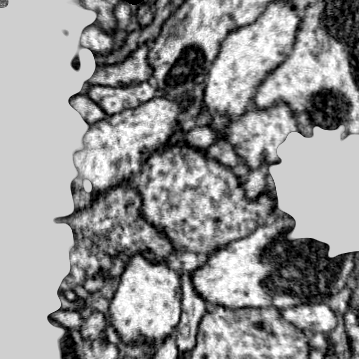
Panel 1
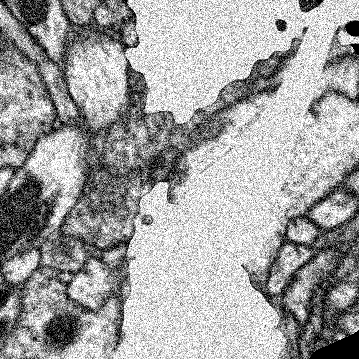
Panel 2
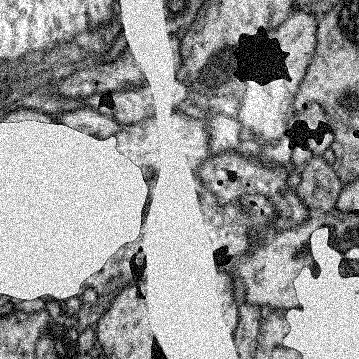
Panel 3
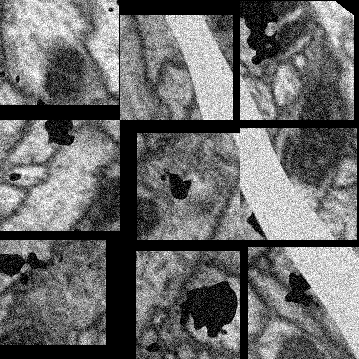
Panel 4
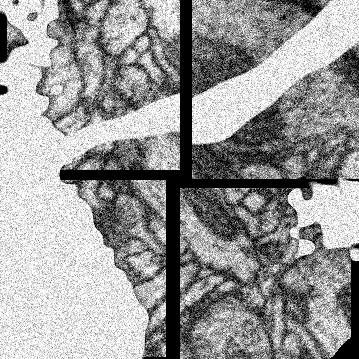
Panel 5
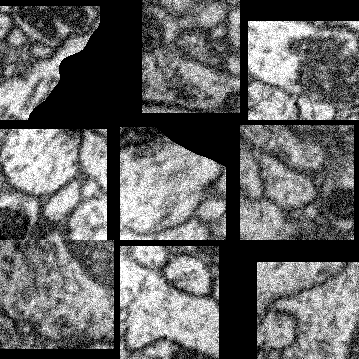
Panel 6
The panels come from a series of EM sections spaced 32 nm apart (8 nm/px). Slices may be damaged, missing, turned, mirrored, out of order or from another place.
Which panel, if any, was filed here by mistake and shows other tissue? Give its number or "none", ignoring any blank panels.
5

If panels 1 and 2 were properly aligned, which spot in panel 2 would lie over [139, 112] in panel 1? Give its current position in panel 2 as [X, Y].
[267, 263]

